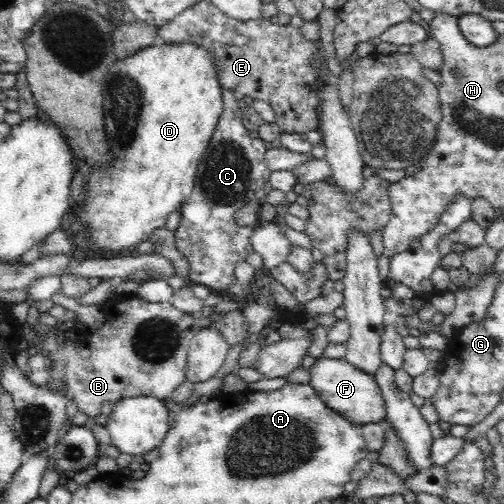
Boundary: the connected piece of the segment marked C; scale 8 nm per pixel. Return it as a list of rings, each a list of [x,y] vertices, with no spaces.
[[[224,89],[222,96],[222,114],[197,166],[192,192],[179,208],[179,226],[172,231],[176,250],[188,261],[186,279],[191,284],[214,290],[228,290],[236,283],[236,264],[254,253],[250,237],[256,226],[239,227],[234,221],[234,212],[255,200],[256,190],[263,188],[271,175],[265,163],[264,141],[248,135],[249,130],[242,123],[242,108],[232,92]]]

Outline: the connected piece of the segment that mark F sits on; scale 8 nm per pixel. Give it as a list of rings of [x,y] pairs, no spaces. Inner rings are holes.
[[[318,358],[318,361],[309,369],[310,386],[321,396],[326,407],[342,415],[354,425],[380,424],[387,420],[387,411],[381,388],[377,385],[374,375],[368,374],[345,359],[334,360]]]

